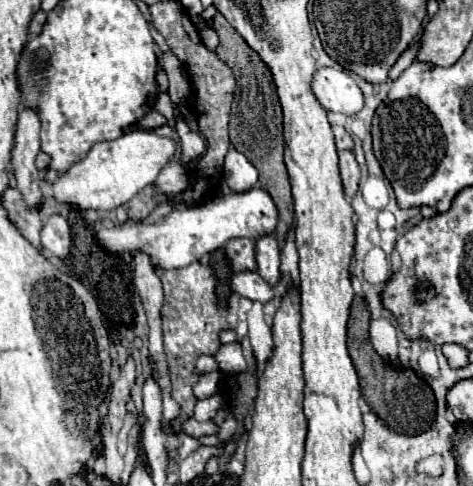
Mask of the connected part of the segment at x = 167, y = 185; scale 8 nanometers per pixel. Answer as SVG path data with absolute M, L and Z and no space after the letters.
M172 158L166 168L162 170L162 174L156 178L156 190L164 192L164 194L178 194L184 190L184 186L188 186L188 176L186 170L182 168L178 158Z

